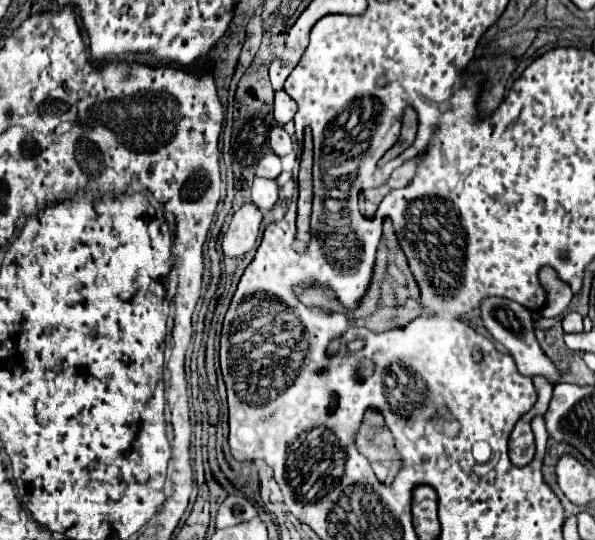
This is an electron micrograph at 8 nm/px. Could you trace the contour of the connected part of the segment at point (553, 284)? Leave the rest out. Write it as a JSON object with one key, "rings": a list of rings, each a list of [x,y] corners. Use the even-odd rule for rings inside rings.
{"rings":[[[544,266],[540,270],[540,284],[544,286],[544,292],[546,292],[546,304],[540,312],[544,318],[556,318],[558,314],[562,314],[568,308],[574,294],[566,286],[566,282],[562,282],[558,278],[556,270],[550,266]]]}

